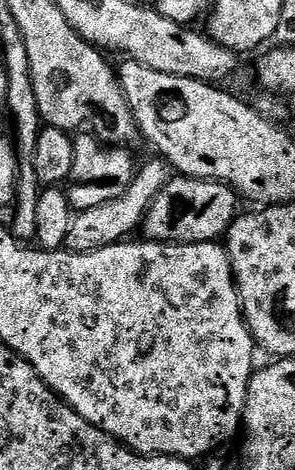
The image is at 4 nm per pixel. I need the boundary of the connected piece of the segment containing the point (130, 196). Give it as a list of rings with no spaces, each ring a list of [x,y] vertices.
[[[154,158],[151,164],[141,165],[140,171],[136,176],[136,183],[129,192],[120,200],[113,200],[104,206],[84,210],[75,215],[72,222],[67,243],[75,252],[95,252],[104,250],[104,246],[123,243],[134,231],[143,227],[147,213],[150,211],[152,202],[163,195],[163,189],[166,188],[171,179],[172,172],[161,159]]]

